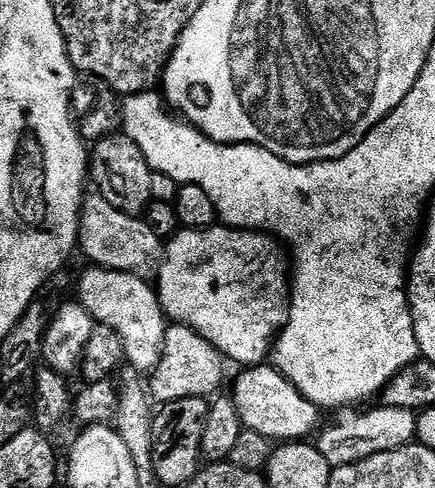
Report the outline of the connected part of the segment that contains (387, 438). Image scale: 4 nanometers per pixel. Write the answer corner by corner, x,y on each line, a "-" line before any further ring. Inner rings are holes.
378,404
366,414
357,414
346,422
337,422
325,431
322,429
316,435
315,445
333,468
355,464
359,460
367,460
367,456
410,445
417,438
417,420
418,415
412,410

